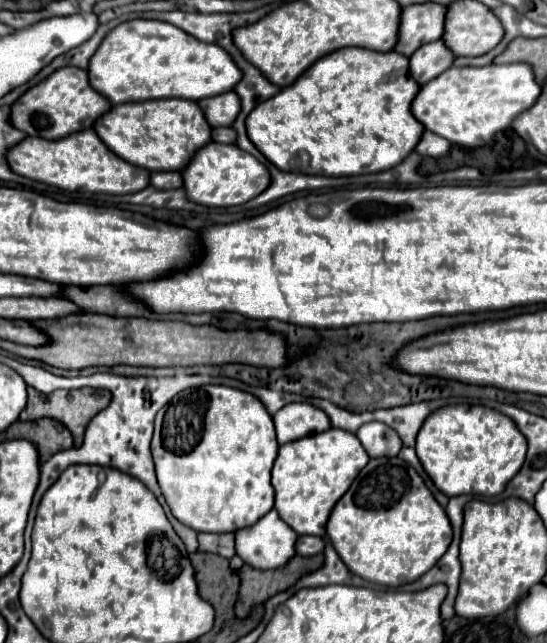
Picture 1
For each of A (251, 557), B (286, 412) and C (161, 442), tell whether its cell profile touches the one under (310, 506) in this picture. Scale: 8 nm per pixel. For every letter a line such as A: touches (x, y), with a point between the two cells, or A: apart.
A: touches (284, 521)
B: touches (306, 435)
C: touches (271, 477)

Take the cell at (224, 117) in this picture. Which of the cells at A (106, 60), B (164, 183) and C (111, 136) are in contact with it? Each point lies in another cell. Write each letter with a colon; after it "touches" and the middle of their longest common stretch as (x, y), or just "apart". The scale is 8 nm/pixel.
A: touches (214, 94)
B: apart
C: touches (203, 114)

